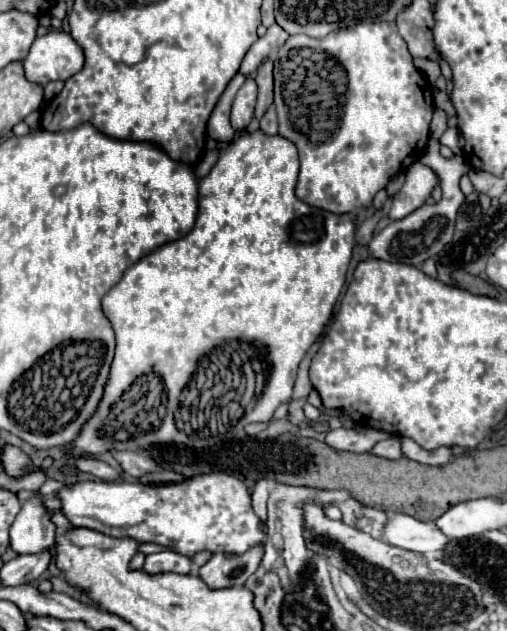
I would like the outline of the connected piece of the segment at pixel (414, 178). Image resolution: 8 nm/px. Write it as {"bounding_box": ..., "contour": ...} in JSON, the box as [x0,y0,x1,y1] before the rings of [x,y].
{"bounding_box":[389,161,439,219],"contour":[[[421,161],[413,163],[407,169],[405,185],[393,197],[389,217],[391,219],[403,219],[405,215],[419,209],[427,201],[427,197],[431,197],[431,193],[437,185],[439,185],[439,175],[435,175],[435,171],[431,171],[431,167],[423,165]]]}

